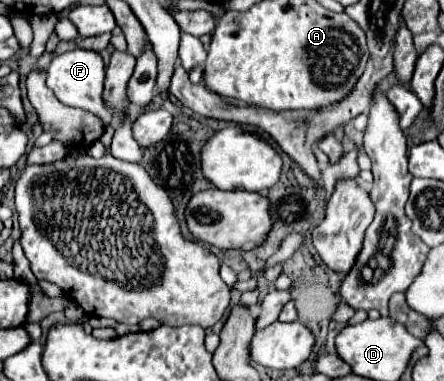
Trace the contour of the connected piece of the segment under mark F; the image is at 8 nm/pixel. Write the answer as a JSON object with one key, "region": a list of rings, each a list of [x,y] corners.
{"region":[[[74,49],[64,55],[56,55],[48,67],[48,87],[54,91],[60,103],[74,105],[78,109],[86,109],[96,113],[104,125],[110,125],[112,111],[102,103],[102,89],[104,89],[104,61],[98,53]]]}

